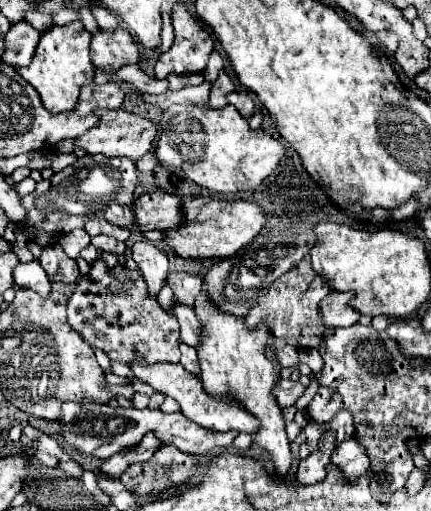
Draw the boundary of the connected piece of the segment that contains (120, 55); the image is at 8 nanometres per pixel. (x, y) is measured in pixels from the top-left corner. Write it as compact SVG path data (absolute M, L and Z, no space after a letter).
M117 28L115 32L99 30L91 42L91 60L93 66L113 72L125 64L139 64L141 54L137 42L125 28Z

